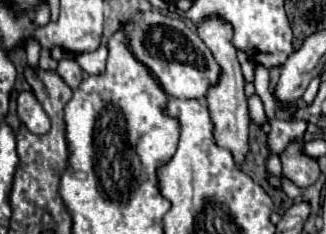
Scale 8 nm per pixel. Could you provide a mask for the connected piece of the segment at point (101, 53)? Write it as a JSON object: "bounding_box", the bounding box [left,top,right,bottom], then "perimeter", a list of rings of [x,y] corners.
{"bounding_box":[76,45,108,75],"perimeter":[[[102,45],[100,49],[92,53],[80,53],[76,55],[76,61],[88,75],[100,75],[106,69],[106,59],[108,59],[108,47]]]}

